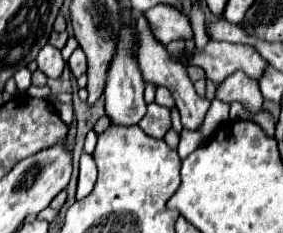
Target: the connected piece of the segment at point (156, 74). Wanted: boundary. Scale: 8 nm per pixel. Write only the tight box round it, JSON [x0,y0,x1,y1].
[136,17,210,131]

